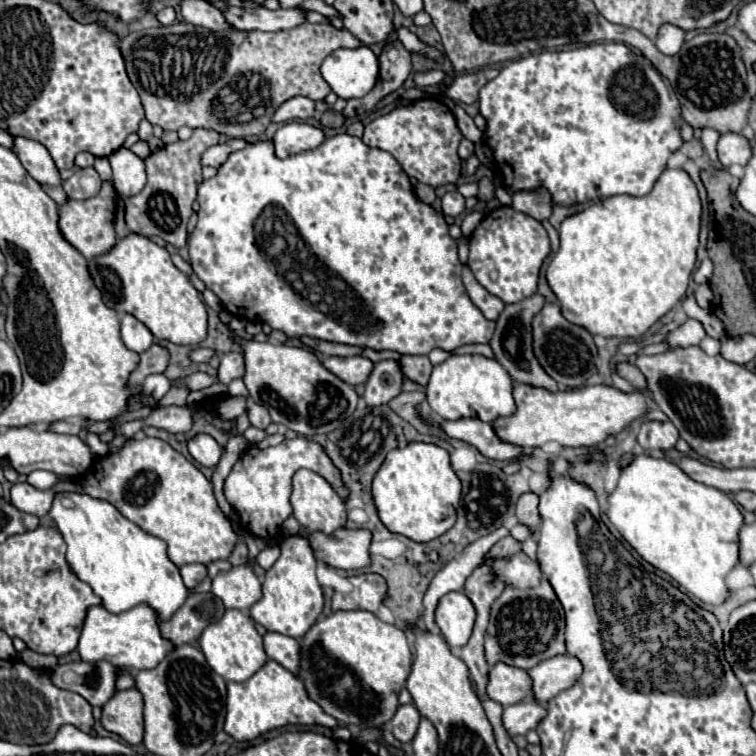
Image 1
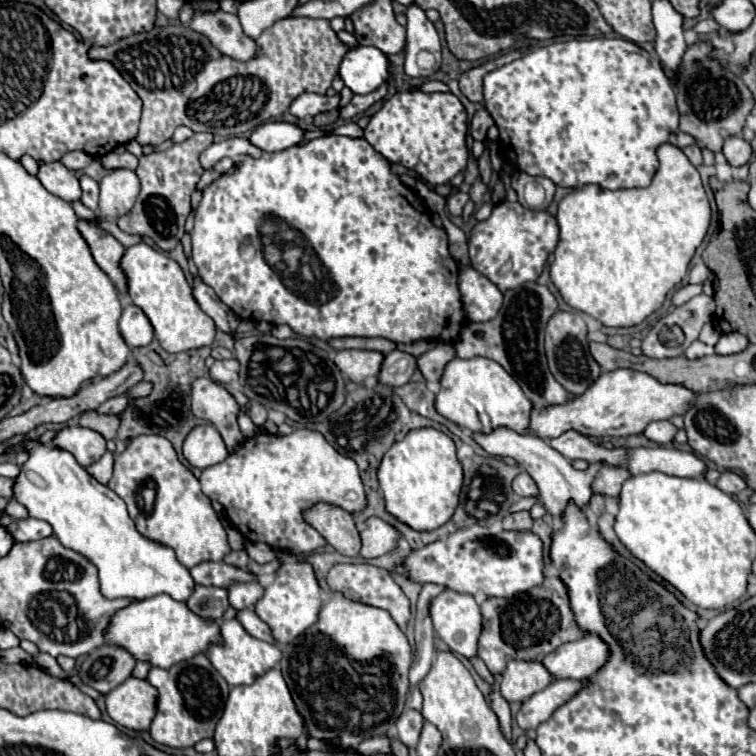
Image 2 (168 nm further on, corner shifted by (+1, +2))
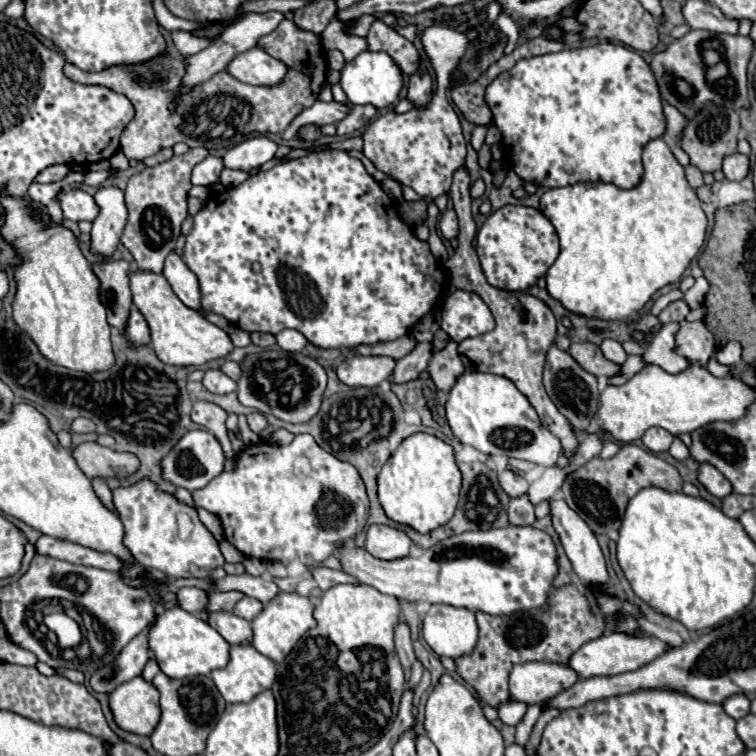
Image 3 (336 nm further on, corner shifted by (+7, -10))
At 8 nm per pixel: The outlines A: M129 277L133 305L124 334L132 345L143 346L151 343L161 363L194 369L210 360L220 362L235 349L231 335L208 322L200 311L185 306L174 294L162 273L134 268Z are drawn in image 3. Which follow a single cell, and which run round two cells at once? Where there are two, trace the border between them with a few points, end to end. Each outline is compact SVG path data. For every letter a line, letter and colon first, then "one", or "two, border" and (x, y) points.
A: two, border (133, 305), (146, 321), (151, 342)

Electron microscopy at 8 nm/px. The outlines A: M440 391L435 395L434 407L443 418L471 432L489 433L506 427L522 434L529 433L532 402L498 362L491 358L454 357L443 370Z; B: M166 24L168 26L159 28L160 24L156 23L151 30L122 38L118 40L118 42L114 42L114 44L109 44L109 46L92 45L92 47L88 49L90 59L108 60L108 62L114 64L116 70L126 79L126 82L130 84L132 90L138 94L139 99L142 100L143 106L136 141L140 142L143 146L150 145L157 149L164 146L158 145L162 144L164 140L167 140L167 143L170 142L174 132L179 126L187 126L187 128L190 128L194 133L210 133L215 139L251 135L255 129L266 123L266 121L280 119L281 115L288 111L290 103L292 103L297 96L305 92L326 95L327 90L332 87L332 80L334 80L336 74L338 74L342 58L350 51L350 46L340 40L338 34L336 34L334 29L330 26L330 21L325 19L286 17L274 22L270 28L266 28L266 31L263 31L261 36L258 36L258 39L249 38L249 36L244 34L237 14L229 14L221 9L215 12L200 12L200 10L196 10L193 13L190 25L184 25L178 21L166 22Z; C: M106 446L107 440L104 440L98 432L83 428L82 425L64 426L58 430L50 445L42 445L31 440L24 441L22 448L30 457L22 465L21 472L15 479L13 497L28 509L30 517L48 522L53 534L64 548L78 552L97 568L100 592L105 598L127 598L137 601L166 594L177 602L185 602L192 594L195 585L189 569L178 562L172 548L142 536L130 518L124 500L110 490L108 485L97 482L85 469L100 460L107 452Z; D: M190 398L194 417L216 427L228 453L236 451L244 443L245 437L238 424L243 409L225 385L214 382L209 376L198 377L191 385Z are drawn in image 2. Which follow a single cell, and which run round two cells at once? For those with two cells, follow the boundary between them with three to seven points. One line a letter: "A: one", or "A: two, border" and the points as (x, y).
A: one
B: two, border (188, 25), (231, 58), (245, 60), (251, 57), (257, 49), (255, 39)
C: two, border (50, 445), (66, 450), (84, 469)
D: one

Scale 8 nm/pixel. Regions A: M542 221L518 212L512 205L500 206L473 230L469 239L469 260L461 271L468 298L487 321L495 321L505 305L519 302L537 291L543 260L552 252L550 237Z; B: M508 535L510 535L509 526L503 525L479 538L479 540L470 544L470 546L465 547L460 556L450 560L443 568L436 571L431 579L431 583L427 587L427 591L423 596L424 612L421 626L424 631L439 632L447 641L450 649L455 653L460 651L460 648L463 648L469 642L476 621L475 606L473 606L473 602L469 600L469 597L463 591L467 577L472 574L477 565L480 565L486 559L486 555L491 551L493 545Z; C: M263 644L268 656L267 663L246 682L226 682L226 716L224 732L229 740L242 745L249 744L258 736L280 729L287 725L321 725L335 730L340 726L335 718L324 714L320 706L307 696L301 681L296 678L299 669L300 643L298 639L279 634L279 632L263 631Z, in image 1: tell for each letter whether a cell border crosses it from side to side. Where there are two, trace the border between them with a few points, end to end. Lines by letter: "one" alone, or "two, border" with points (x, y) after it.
A: two, border (465, 268), (467, 267), (470, 270), (485, 289), (506, 304)
B: two, border (462, 590), (447, 591), (436, 603), (433, 618), (439, 631)
C: two, border (268, 659), (274, 659), (295, 674)

